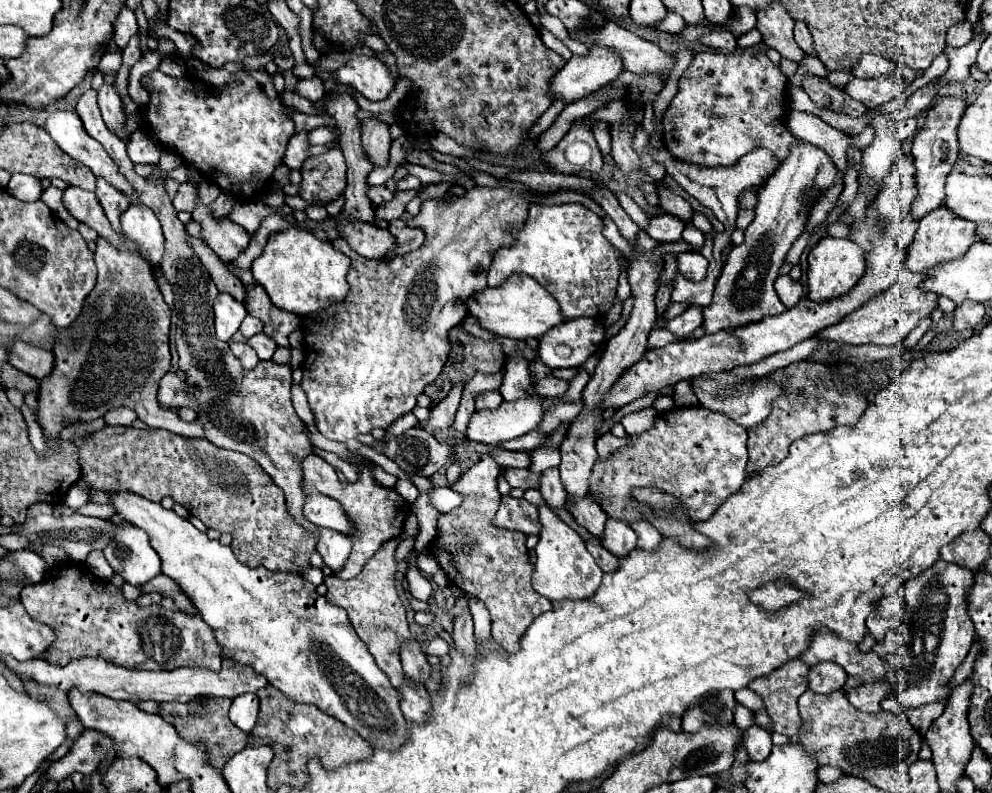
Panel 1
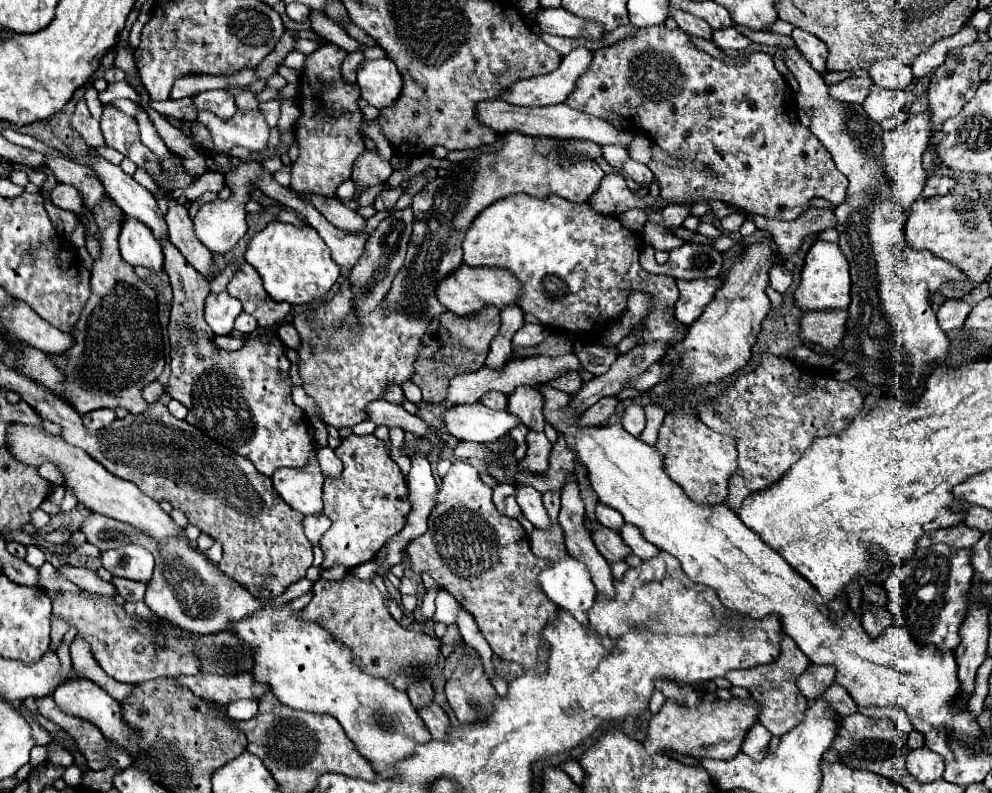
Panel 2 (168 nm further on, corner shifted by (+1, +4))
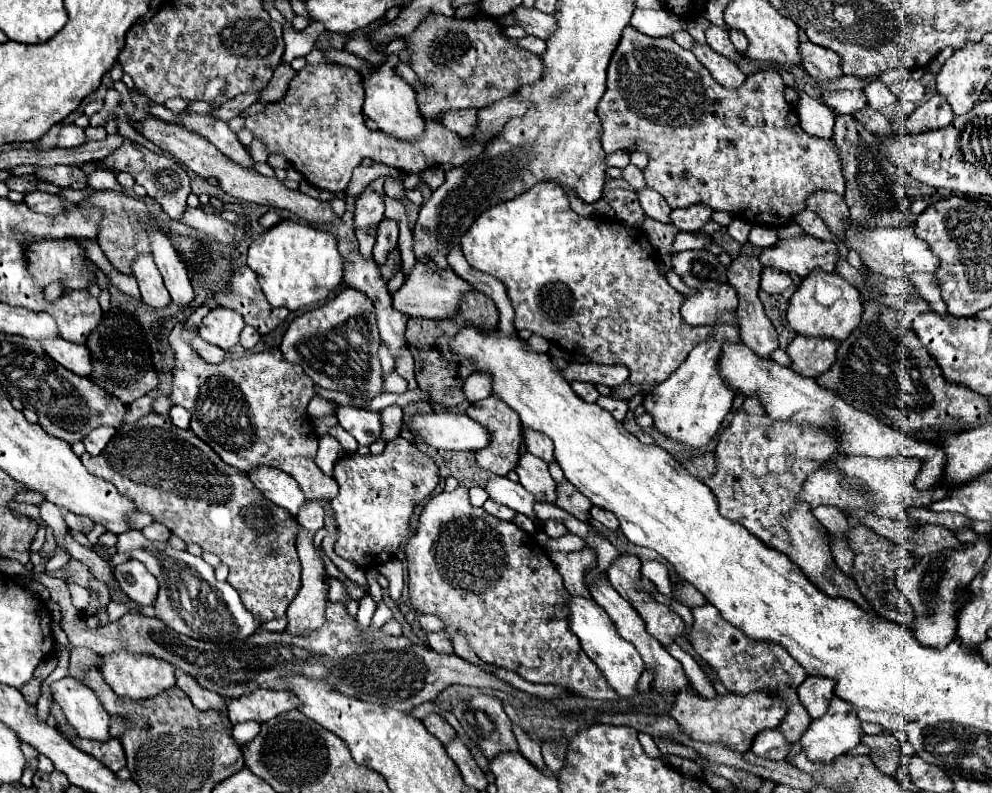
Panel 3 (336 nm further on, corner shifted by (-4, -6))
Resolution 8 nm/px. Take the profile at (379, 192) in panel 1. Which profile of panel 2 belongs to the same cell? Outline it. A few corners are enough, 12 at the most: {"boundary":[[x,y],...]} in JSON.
{"boundary":[[385,189],[373,203],[375,211],[391,211],[403,193]]}

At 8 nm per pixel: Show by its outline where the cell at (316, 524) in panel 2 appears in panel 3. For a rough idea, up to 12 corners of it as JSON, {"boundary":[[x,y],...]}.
{"boundary":[[308,501],[296,521],[314,535],[324,527],[324,509]]}

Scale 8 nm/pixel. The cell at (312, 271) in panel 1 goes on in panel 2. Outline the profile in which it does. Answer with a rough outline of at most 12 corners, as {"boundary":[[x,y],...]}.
{"boundary":[[271,221],[245,261],[271,299],[303,305],[341,273],[313,227]]}

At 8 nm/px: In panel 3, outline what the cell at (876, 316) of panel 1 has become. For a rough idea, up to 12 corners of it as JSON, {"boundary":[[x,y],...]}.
{"boundary":[[804,337],[788,345],[792,369],[818,377],[836,359],[838,341]]}

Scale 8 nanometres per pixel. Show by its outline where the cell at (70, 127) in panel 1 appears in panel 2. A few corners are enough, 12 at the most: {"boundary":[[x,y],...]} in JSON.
{"boundary":[[93,149],[93,171],[107,195],[145,223],[159,243],[167,223],[155,197]]}

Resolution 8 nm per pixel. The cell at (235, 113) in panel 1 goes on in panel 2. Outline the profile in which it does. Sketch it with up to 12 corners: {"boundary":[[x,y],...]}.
{"boundary":[[237,111],[229,121],[197,115],[219,151],[241,145],[267,147],[269,127],[261,111]]}

